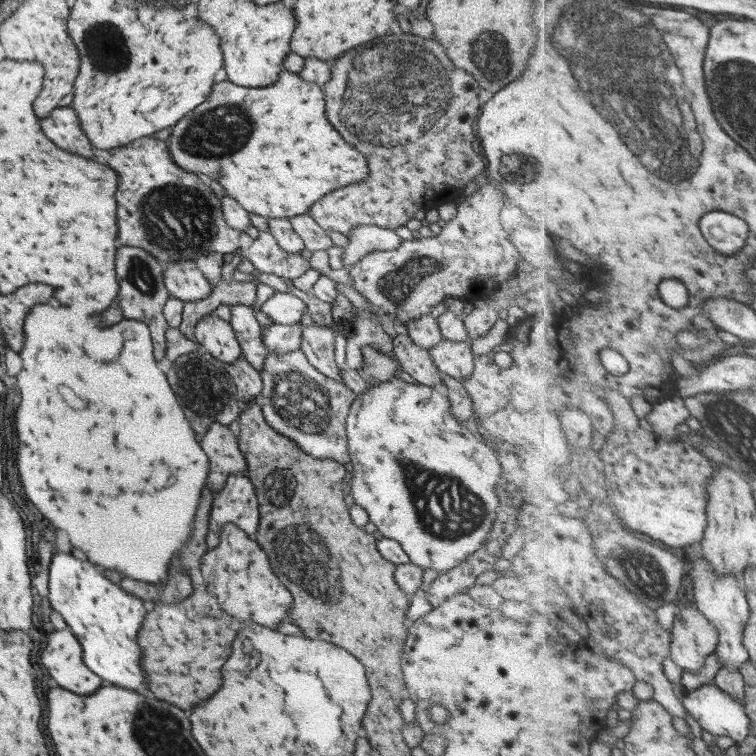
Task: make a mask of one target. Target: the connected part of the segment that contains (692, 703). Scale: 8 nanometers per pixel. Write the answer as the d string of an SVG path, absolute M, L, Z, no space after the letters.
M704 685L693 691L686 691L683 701L689 712L700 722L701 726L714 735L730 736L737 744L748 740L752 726L752 717L748 714L747 705L734 698L718 685Z

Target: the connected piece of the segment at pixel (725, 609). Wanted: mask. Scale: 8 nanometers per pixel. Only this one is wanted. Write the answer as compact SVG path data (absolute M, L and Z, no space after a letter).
M699 547L693 552L693 589L696 605L711 620L720 631L720 644L717 655L724 667L737 668L739 671L751 660L751 651L748 650L745 632L751 622L751 601L748 598L742 576L721 575L713 567L713 562L701 551Z

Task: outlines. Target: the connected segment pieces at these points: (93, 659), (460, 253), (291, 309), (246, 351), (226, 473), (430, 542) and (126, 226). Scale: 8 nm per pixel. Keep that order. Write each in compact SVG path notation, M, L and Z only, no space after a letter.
M56 552L48 570L46 585L49 588L50 606L61 615L65 626L82 645L86 666L103 678L106 684L136 692L147 688L140 670L142 654L136 644L136 634L146 616L142 600L124 592L120 586L100 574L92 562L80 560L72 554Z
M488 180L485 185L466 196L464 202L457 207L456 217L444 225L440 236L434 236L429 242L424 243L421 240L403 240L396 250L372 251L348 270L354 281L352 288L368 299L378 322L379 315L387 313L401 325L408 326L408 321L430 314L432 307L446 298L473 301L496 293L501 283L510 280L519 271L522 265L521 253L514 248L512 236L500 225L498 216L504 205L504 198L494 185L492 180Z
M275 291L262 303L261 310L276 324L292 325L300 321L307 307L300 297L289 292Z
M233 304L229 323L245 360L260 371L268 350L262 341L264 338L263 330L254 315L253 308L245 304Z
M220 423L210 425L199 442L210 460L206 488L220 492L228 477L246 473L248 463L229 426Z
M402 379L374 383L364 394L357 396L350 405L348 416L346 417L346 432L348 439L348 450L353 468L352 478L350 479L350 495L354 498L355 504L362 506L368 513L369 522L372 522L378 532L386 538L392 538L401 544L407 552L412 564L423 569L434 569L444 572L460 564L467 556L475 553L483 542L490 536L490 529L496 518L499 498L496 492L496 485L499 485L500 474L503 470L500 466L498 454L479 434L473 434L460 423L451 413L450 401L448 396L439 394L431 386L410 384Z
M72 108L52 110L52 114L42 120L42 130L62 150L68 150L72 154L80 154L84 158L92 158L94 162L106 164L118 172L120 184L118 184L116 202L118 202L118 240L120 240L120 244L140 247L153 254L163 265L170 261L197 260L211 252L217 252L221 255L234 254L234 251L239 248L242 232L227 225L221 211L221 199L216 197L209 186L205 183L202 184L202 180L196 176L196 173L182 170L172 160L167 147L168 142L146 137L138 138L134 143L128 143L110 150L98 150L84 136L80 122L78 122L78 116Z

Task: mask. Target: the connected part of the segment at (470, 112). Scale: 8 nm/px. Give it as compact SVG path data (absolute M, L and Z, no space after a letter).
M412 33L402 34L385 34L367 42L366 44L356 47L356 50L350 50L348 54L331 60L330 80L322 85L324 98L326 102L326 114L328 120L332 122L332 126L340 132L340 136L350 142L358 152L362 152L366 156L368 162L368 176L360 182L351 184L348 188L340 188L332 194L328 194L326 198L320 198L320 202L316 202L316 206L312 206L312 210L308 210L308 214L327 232L336 230L340 234L349 237L350 231L359 226L379 226L380 228L397 229L413 218L418 210L436 208L441 204L449 201L455 201L463 192L466 184L472 182L479 175L485 172L486 160L480 154L479 139L476 136L475 124L481 110L480 101L478 101L478 92L481 86L478 81L468 72L457 68L457 66L448 58L445 48L439 41L433 39L424 39L424 37L413 35Z

